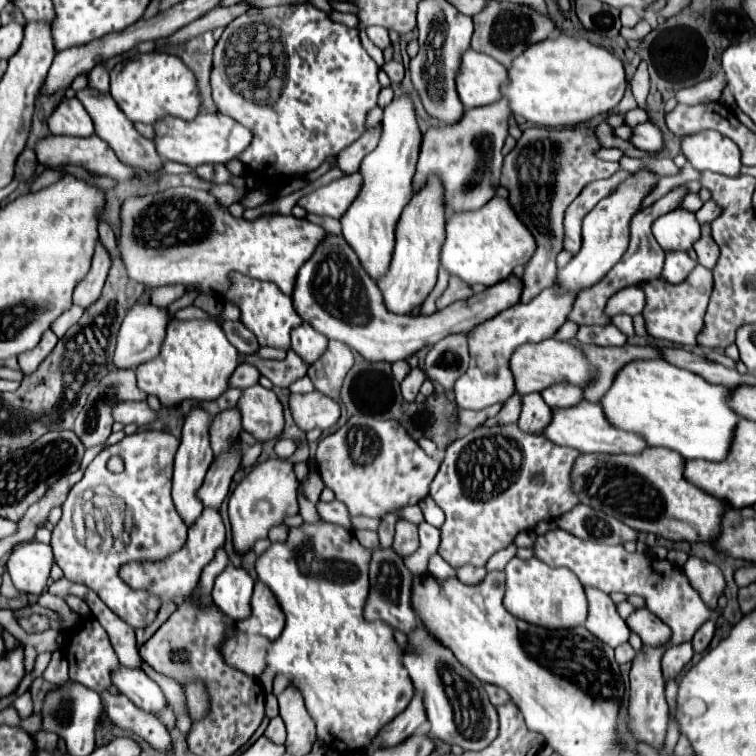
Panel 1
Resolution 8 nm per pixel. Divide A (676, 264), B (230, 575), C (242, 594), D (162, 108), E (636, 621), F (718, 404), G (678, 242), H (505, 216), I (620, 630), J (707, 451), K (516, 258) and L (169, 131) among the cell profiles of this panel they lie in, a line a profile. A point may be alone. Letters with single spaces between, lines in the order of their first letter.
A
B C
D
E
F J
G
H K
I
L

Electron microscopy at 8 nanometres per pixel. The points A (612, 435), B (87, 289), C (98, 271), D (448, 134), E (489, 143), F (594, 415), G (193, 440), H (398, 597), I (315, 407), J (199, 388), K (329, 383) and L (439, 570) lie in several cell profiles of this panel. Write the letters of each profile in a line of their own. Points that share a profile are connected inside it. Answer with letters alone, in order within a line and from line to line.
A F
B C
D E
G
H
I
J
K
L

